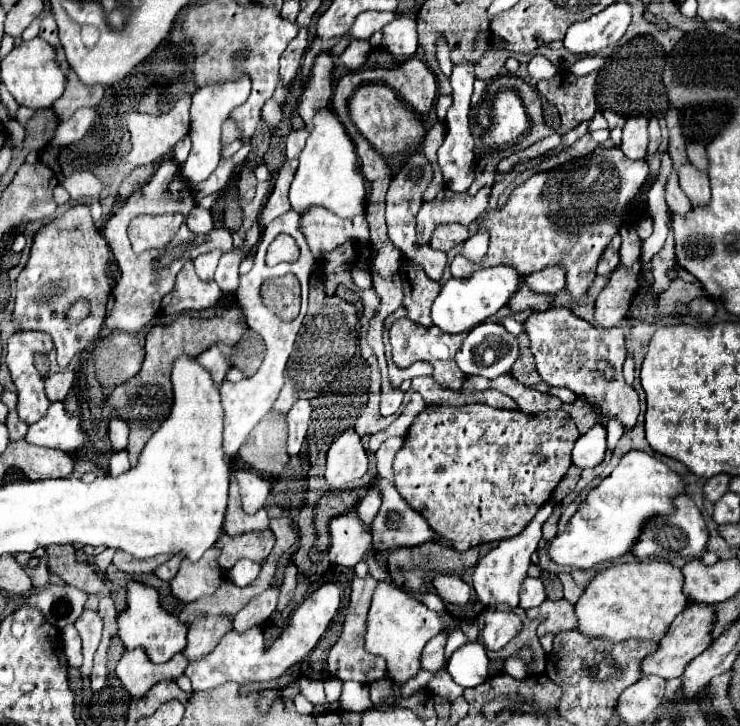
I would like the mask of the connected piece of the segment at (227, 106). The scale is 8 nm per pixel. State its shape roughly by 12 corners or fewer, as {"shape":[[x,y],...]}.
{"shape":[[249,76],[193,94],[189,186],[221,160],[221,124],[251,94]]}

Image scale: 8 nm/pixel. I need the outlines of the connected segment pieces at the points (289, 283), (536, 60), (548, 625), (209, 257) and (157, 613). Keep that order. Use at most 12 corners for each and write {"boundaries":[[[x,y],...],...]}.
{"boundaries":[[[293,274],[267,280],[263,302],[283,320],[299,314],[301,288]],[[533,56],[527,70],[533,80],[549,80],[559,72],[545,56]],[[545,600],[527,610],[529,618],[545,614],[537,634],[575,630],[569,600]],[[211,250],[193,260],[201,280],[213,280],[221,252]],[[131,582],[119,614],[127,650],[155,664],[183,652],[187,626],[157,590]]]}

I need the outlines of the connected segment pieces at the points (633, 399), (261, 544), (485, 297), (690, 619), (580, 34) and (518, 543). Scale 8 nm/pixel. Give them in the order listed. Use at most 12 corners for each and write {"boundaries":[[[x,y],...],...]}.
{"boundaries":[[[569,308],[525,320],[543,382],[603,422],[639,416],[621,328]],[[271,530],[243,536],[225,534],[223,574],[241,558],[265,560],[275,546]],[[503,264],[451,278],[433,304],[445,332],[469,332],[507,306],[521,274]],[[687,606],[641,662],[643,676],[679,678],[713,642],[715,608]],[[615,2],[575,22],[563,40],[577,56],[619,42],[631,6]],[[555,500],[501,540],[473,572],[487,608],[517,608],[521,582]]]}

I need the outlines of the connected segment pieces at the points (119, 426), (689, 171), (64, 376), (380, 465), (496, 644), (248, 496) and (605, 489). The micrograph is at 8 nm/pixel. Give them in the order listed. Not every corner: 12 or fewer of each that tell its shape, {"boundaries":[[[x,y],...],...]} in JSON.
{"boundaries":[[[113,416],[109,438],[117,452],[127,448],[129,424]],[[691,162],[679,168],[679,184],[693,204],[711,196],[707,174]],[[71,370],[49,374],[45,394],[49,402],[65,400],[73,386]],[[389,438],[375,452],[377,472],[393,482],[393,458],[405,438]],[[488,609],[481,636],[490,651],[521,630],[519,616]],[[237,470],[243,510],[265,506],[269,482],[253,470]],[[631,450],[547,556],[581,570],[629,554],[685,484]]]}

